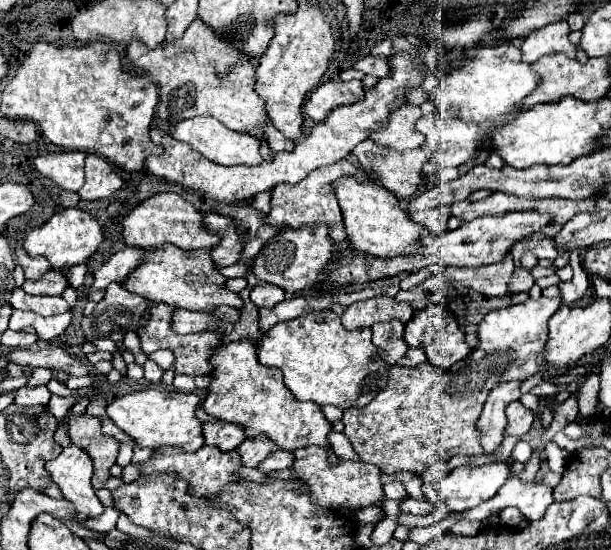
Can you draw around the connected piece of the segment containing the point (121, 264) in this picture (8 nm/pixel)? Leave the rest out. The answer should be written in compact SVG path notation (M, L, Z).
M127 247L115 255L109 257L107 263L103 263L97 273L93 273L93 285L89 289L87 299L89 301L99 301L105 293L105 287L109 283L121 283L139 263L143 257L145 249L135 249L135 247Z

